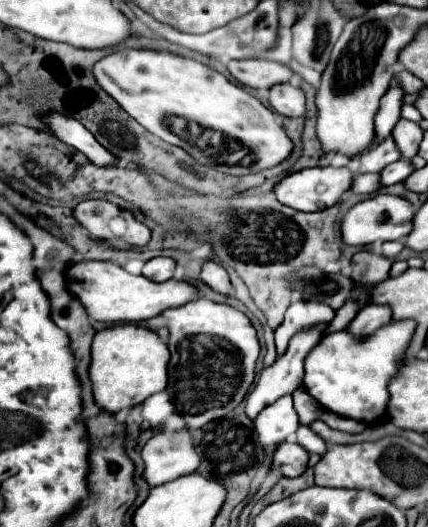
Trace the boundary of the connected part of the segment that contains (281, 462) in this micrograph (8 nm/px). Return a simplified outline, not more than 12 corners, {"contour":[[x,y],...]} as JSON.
{"contour":[[297,442],[279,444],[273,468],[289,478],[307,470],[309,452]]}

